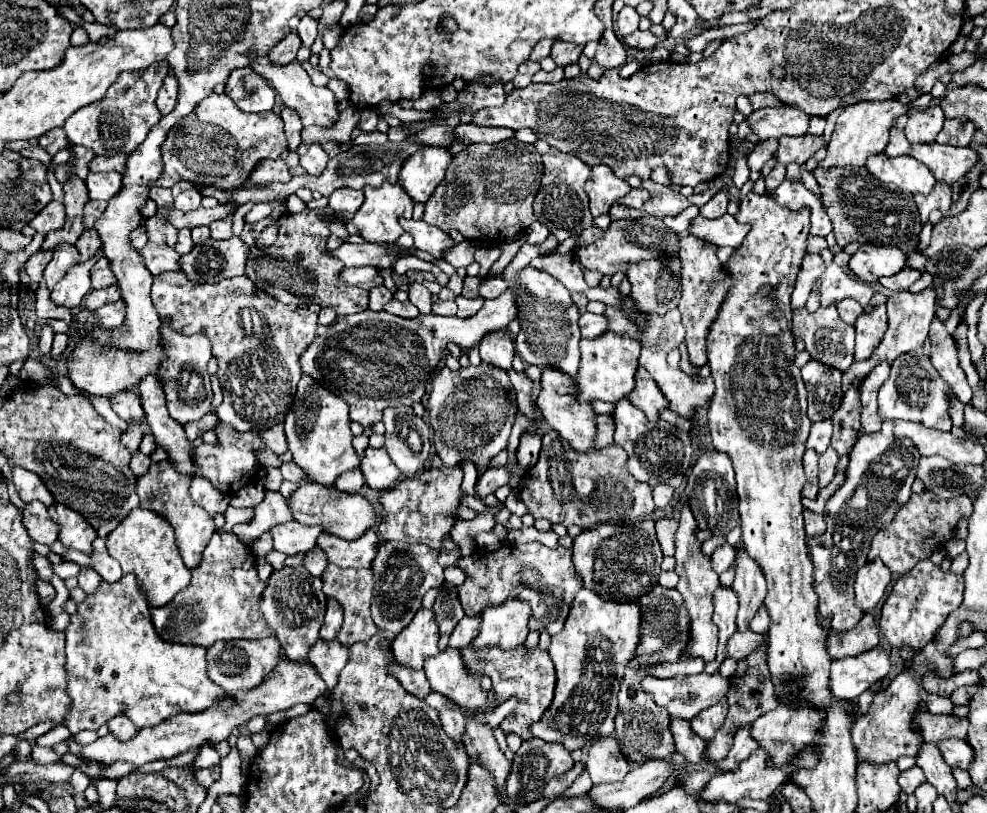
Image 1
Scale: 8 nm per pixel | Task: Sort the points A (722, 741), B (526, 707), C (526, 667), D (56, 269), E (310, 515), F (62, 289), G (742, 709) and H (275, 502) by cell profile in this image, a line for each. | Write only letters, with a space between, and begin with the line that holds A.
A G
B C
D
E
F
H

